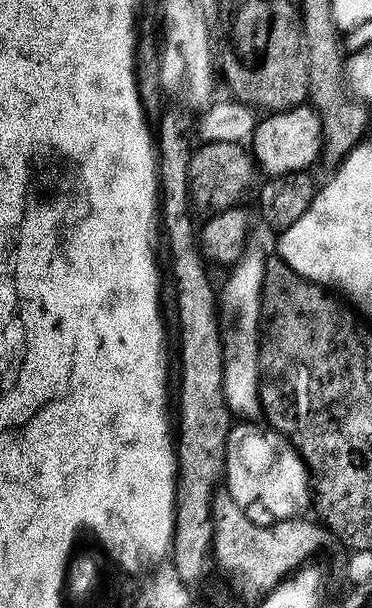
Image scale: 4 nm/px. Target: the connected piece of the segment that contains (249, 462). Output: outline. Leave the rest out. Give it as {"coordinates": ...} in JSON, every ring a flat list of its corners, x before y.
{"coordinates":[[260,423,233,424,228,435,227,456,224,463,226,492,239,505,257,505,272,519,301,516,310,505,310,474,300,453,287,437]]}

